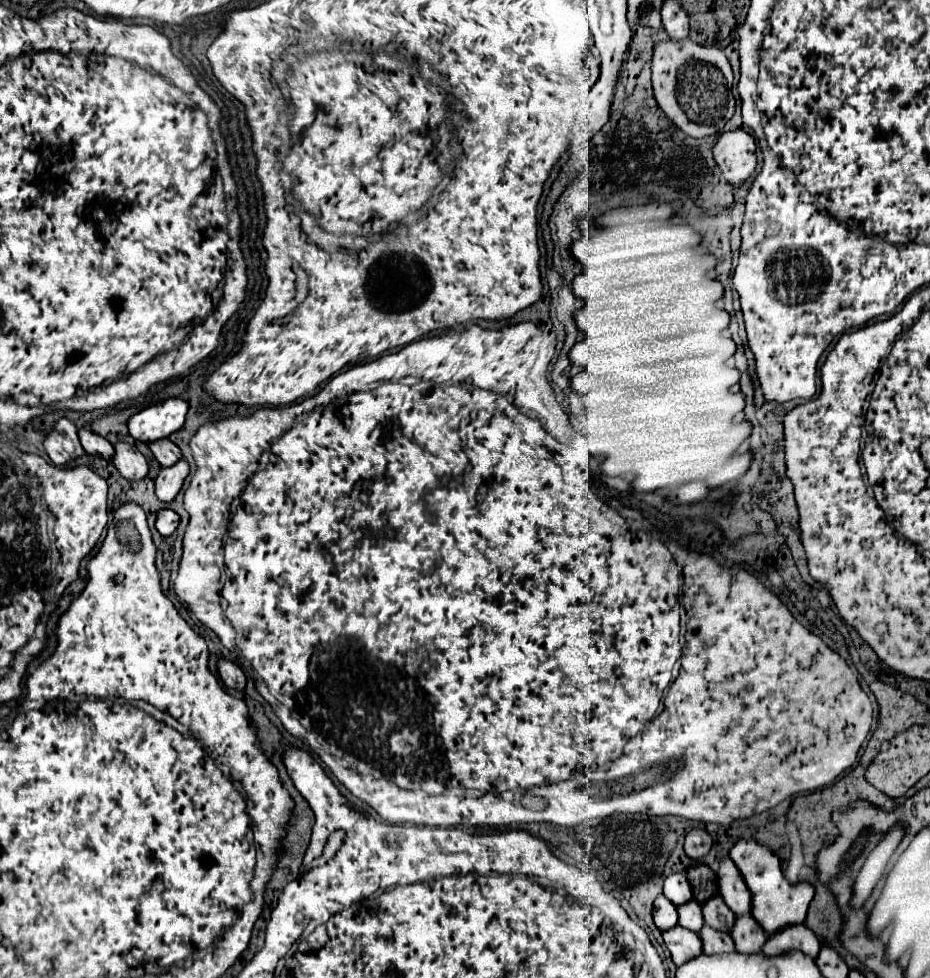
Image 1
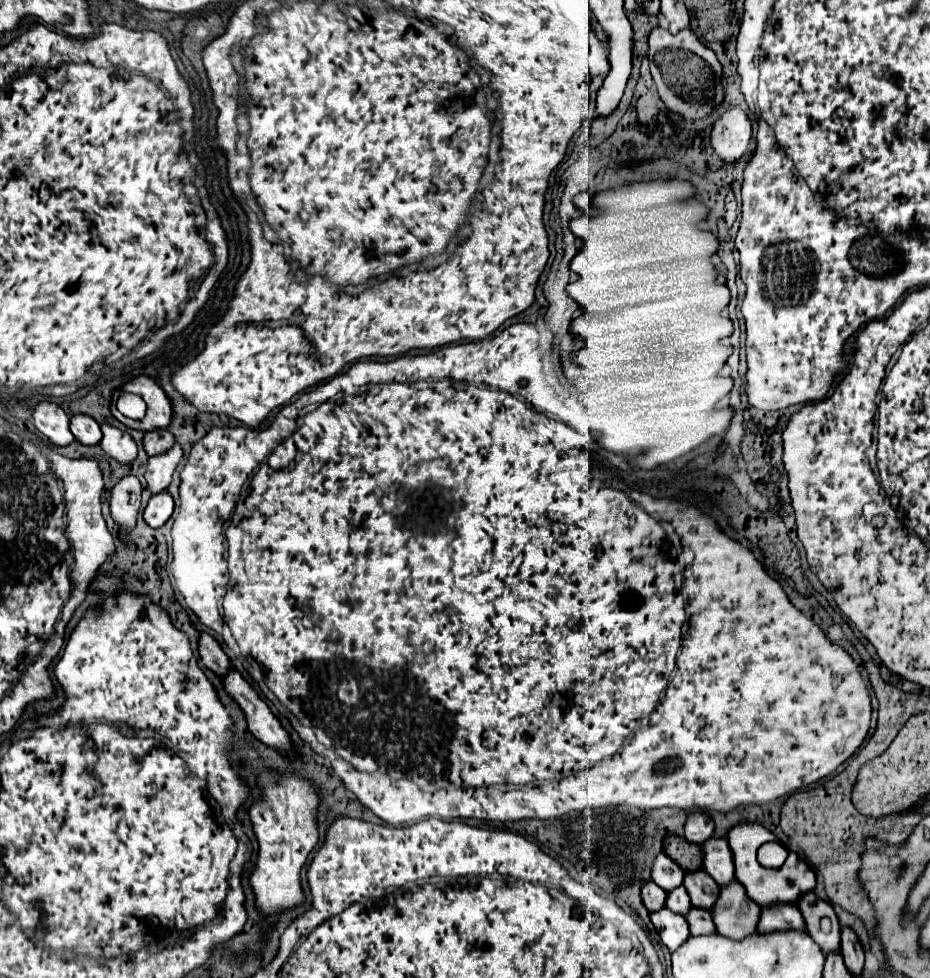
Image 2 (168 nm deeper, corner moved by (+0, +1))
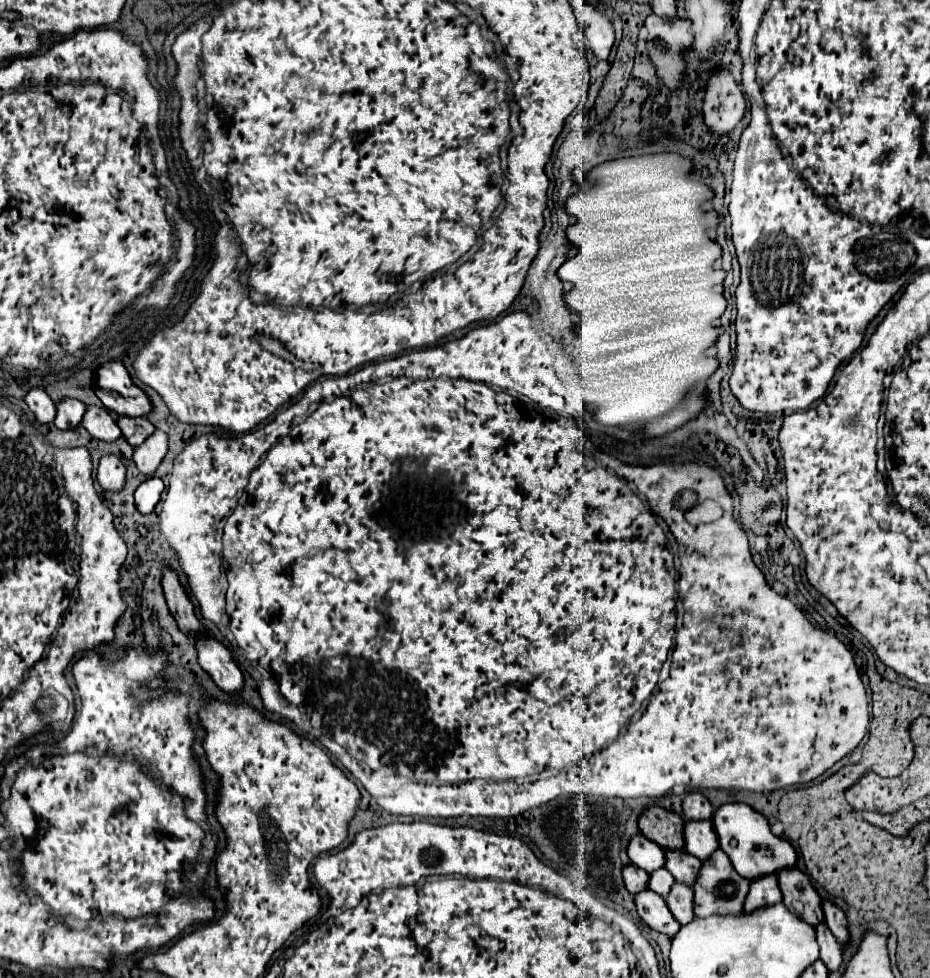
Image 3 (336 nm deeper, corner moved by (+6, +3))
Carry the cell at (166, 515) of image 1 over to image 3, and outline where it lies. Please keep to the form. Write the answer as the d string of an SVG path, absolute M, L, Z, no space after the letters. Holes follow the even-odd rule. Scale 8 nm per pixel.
M149 477L147 481L143 481L135 491L135 505L139 513L143 515L151 513L157 501L161 499L161 493L163 493L163 481L159 477Z

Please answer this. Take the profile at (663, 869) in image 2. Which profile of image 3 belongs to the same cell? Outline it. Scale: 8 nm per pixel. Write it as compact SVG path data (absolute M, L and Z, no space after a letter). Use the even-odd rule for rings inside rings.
M641 833L631 837L629 847L627 847L627 855L629 855L631 863L635 863L637 867L645 869L647 873L665 867L665 853L663 853L663 849L657 847L657 843L645 839L645 835L641 835Z

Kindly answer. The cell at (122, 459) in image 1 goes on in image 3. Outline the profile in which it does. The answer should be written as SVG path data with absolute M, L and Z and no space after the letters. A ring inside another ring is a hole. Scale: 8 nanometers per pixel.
M89 405L85 409L85 415L83 415L83 421L81 425L95 437L95 439L101 439L101 441L115 441L117 437L121 437L121 431L115 423L115 419L111 417L111 413L103 407L95 407L95 405Z

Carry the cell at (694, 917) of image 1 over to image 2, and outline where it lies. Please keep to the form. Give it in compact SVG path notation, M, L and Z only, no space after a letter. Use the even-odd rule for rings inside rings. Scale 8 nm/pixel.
M677 887L671 893L667 893L667 909L671 909L673 913L681 913L685 917L687 909L691 907L691 899L687 897L687 891L683 887Z

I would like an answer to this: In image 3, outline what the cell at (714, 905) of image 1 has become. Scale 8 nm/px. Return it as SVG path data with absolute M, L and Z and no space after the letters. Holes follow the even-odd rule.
M665 851L665 869L675 877L675 881L693 885L701 861L687 851Z

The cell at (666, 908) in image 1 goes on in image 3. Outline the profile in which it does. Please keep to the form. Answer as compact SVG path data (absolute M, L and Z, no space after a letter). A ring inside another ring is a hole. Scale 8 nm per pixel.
M629 863L629 865L625 865L623 881L625 881L625 887L629 893L639 893L639 891L647 889L649 873L641 871L641 867L633 867L633 863Z

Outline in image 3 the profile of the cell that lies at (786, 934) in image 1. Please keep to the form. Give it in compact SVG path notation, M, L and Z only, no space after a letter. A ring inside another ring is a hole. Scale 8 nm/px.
M765 875L765 879L757 879L757 883L751 883L747 899L745 899L745 911L751 913L757 907L773 905L773 903L779 903L781 899L783 897L781 897L781 891L777 885L777 877Z

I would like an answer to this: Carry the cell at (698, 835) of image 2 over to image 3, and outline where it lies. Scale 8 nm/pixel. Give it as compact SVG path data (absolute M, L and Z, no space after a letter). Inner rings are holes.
M693 791L683 799L683 813L687 819L711 819L713 807L705 795Z

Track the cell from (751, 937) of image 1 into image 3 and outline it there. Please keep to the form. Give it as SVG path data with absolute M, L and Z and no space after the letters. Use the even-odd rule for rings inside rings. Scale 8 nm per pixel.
M717 849L717 851L713 851L713 857L705 859L705 863L701 863L701 871L697 873L697 879L693 883L693 893L695 893L693 913L695 913L695 917L709 917L713 913L717 913L717 915L741 913L747 891L749 891L749 881L741 879L741 875L737 875L737 871L733 871L729 857L721 849Z

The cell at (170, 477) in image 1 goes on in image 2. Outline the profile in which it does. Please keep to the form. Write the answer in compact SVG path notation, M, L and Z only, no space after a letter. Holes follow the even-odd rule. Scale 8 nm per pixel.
M175 443L167 453L155 455L155 457L149 459L145 479L147 479L147 487L151 489L151 493L167 491L171 477L173 477L173 471L179 465L181 457L183 457L183 451L181 451L179 443Z

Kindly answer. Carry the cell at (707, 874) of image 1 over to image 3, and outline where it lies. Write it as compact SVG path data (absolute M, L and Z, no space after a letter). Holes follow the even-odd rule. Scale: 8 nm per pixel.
M649 807L639 817L641 833L663 849L683 849L683 819L663 807Z

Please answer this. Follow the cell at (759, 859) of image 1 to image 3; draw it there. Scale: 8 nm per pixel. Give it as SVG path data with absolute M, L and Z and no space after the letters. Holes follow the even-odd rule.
M745 803L721 805L713 815L713 825L719 839L719 847L729 855L735 871L741 877L755 879L767 873L775 873L783 867L795 867L797 863L797 853L793 845L783 837L775 837L769 829L767 819Z

